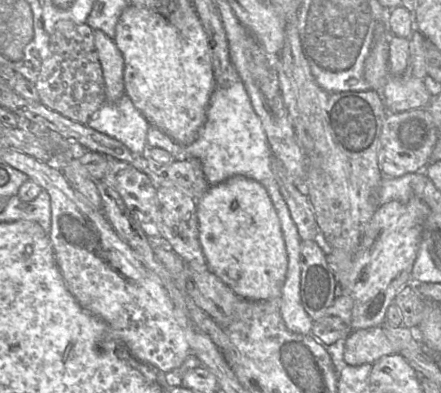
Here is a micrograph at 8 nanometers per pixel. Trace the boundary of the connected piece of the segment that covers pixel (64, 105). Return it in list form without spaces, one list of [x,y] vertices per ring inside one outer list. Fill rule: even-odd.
[[[58,21],[50,38],[49,55],[42,62],[34,85],[41,104],[72,121],[87,124],[91,116],[107,102],[94,30],[86,23]]]

